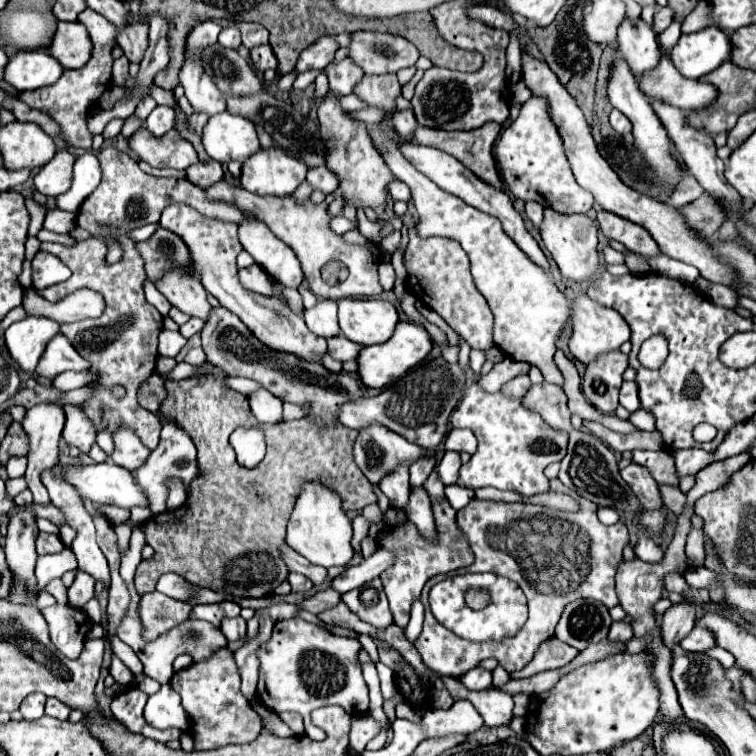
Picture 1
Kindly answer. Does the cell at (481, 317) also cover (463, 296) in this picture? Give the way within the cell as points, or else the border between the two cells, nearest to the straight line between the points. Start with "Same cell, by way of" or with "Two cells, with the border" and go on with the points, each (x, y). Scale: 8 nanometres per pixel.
Same cell, by way of (471, 308)

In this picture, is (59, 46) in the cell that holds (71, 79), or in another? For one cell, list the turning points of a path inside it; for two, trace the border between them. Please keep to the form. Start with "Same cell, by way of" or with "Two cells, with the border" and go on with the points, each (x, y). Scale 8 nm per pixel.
Two cells, with the border (65, 69), (84, 67), (84, 64), (88, 63), (92, 55), (93, 46), (88, 31), (83, 24), (77, 21)

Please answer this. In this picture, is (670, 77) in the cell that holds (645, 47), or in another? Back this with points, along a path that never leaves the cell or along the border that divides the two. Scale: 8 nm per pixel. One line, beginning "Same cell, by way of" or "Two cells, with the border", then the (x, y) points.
Two cells, with the border (639, 79), (644, 74), (646, 74), (647, 71), (652, 71), (659, 64), (660, 58), (663, 55)

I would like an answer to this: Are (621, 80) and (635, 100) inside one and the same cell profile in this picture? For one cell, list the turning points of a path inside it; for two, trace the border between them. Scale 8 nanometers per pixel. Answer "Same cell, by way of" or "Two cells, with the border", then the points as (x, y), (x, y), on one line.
Same cell, by way of (630, 87)

